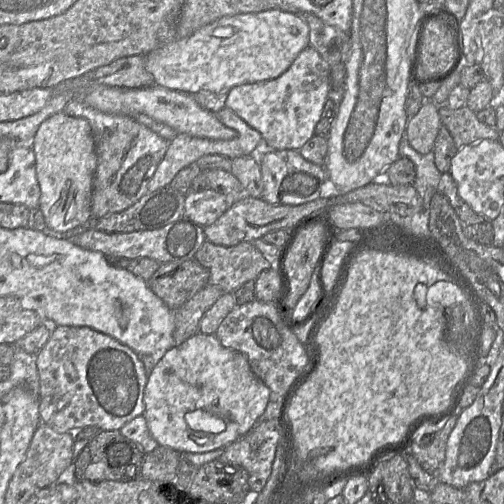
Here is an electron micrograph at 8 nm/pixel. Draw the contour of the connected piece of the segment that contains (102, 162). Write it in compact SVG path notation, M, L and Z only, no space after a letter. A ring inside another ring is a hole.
M74 98L74 100L65 106L64 111L70 116L86 119L93 133L97 155L97 168L94 176L91 201L92 217L101 218L121 212L134 205L147 193L150 193L148 191L149 181L154 175L159 163L163 160L168 149L169 141L138 122L134 116L101 112L86 104L82 98Z

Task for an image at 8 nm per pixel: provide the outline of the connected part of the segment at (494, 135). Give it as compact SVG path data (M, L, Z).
M439 106L439 113L457 149L484 139L499 140L500 131L481 122L476 112L467 106L458 109Z

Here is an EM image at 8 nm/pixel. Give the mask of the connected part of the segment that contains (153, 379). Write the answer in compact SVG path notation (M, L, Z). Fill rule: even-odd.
M197 332L161 355L148 374L144 390L144 417L152 437L160 446L177 451L209 452L226 448L243 437L264 413L270 389L252 371L247 358L223 346L215 334Z

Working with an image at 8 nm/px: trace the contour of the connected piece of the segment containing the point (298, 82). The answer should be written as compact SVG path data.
M307 46L279 77L230 89L226 107L258 131L268 149L299 150L315 135L331 86L331 65Z

